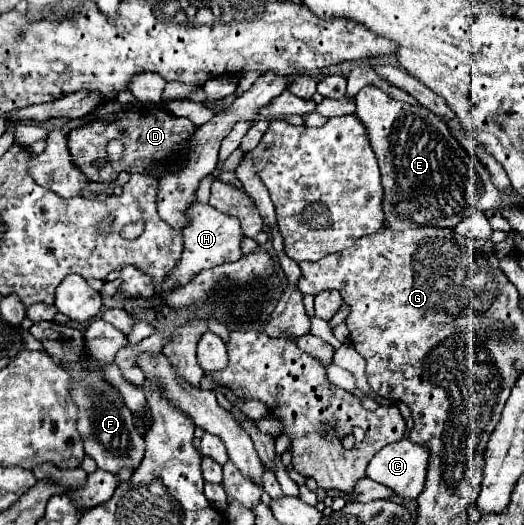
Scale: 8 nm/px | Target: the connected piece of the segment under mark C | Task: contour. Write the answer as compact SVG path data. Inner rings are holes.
M401 439L377 451L367 465L367 477L389 487L395 495L413 501L425 487L427 447Z

